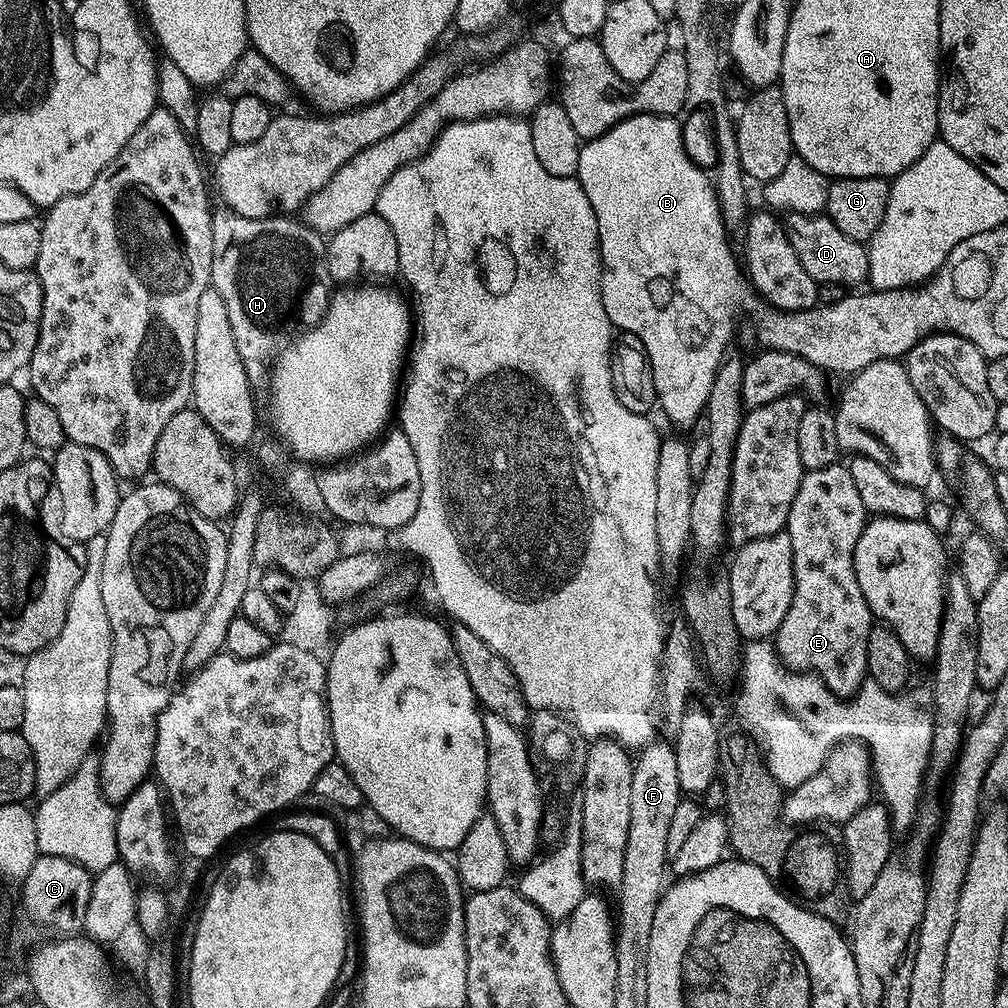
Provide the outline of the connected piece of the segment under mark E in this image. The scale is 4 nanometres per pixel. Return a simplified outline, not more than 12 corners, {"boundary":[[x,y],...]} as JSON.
{"boundary":[[847,463],[805,471],[774,643],[841,698],[868,676]]}

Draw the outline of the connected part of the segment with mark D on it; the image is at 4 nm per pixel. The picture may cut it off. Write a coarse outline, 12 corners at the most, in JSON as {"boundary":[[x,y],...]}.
{"boundary":[[787,213],[784,233],[817,285],[868,280],[868,249],[826,214]]}

